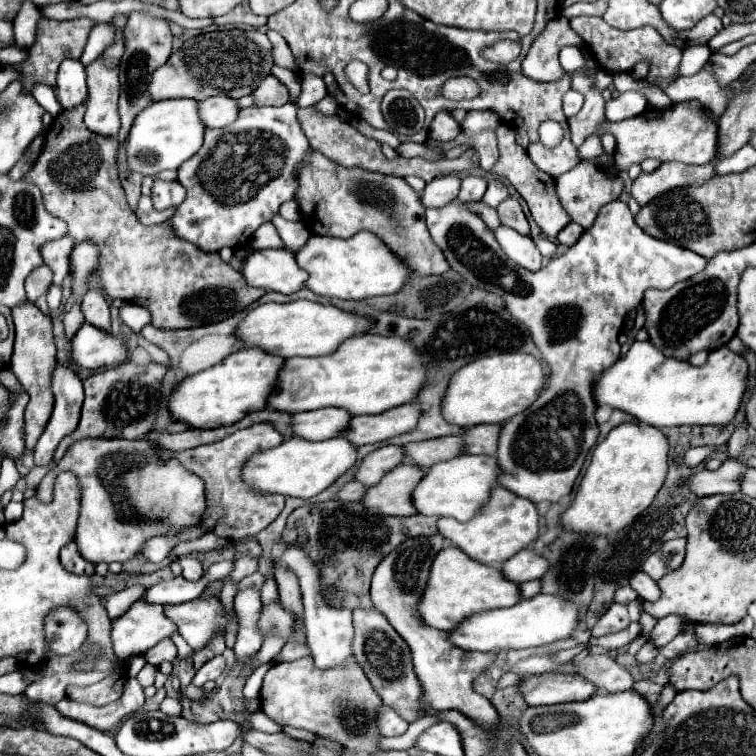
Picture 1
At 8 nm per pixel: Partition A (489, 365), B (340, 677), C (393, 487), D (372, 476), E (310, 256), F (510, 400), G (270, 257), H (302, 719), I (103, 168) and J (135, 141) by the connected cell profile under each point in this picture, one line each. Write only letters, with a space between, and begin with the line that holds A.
A F
B H
C
D
E
G
I
J

